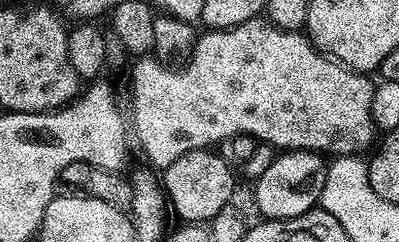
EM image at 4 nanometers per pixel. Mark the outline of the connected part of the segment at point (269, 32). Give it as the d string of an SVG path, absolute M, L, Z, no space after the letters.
M252 17L247 23L239 23L235 27L230 29L209 29L208 31L202 32L198 36L197 42L193 45L193 52L188 54L186 63L182 69L172 69L172 64L166 63L164 60L158 59L153 55L145 55L133 65L133 125L137 128L137 137L141 140L141 149L143 152L149 156L149 161L151 164L157 168L157 171L163 171L171 163L175 163L175 159L179 159L179 155L187 155L187 151L195 151L196 149L207 149L210 147L217 147L221 141L227 139L229 136L245 135L251 136L257 143L264 143L267 145L272 145L274 150L277 151L292 151L294 149L306 149L309 153L320 153L322 155L332 155L333 157L351 157L354 155L364 154L364 149L368 147L369 144L372 146L373 133L375 134L375 126L373 123L373 116L371 115L371 99L373 98L373 90L375 88L374 82L369 82L370 78L366 74L358 73L355 69L348 69L346 65L342 65L339 61L334 61L332 57L321 52L312 41L309 40L308 36L304 32L294 31L292 29L280 29L278 25L273 24L272 21L268 19L262 19L261 17Z

